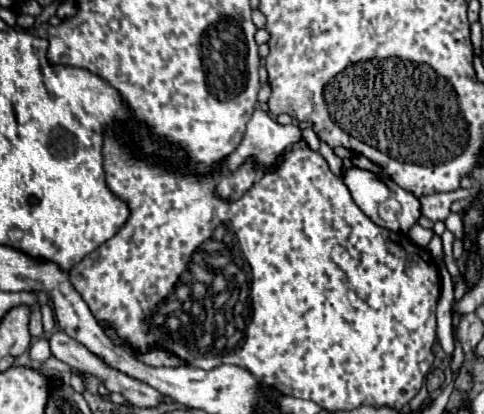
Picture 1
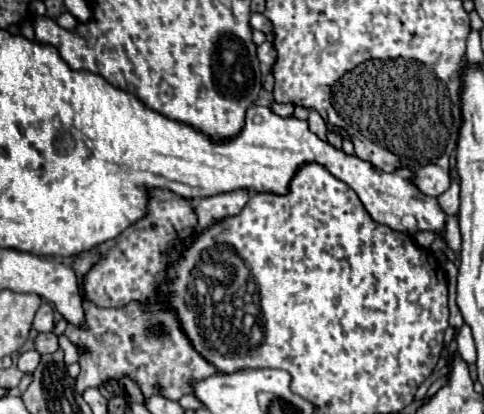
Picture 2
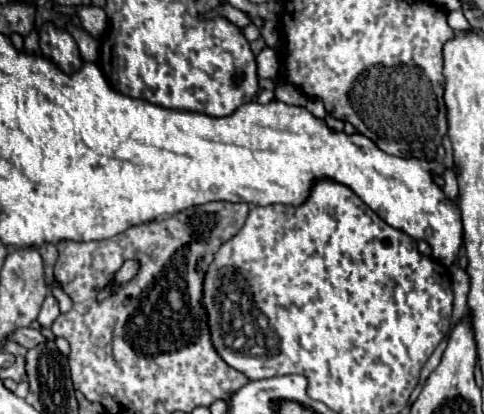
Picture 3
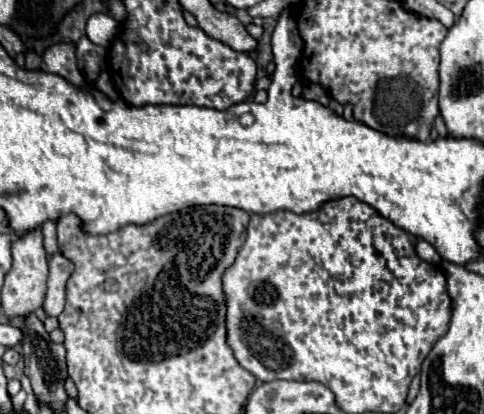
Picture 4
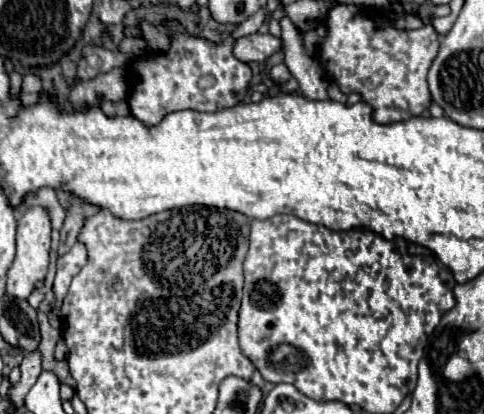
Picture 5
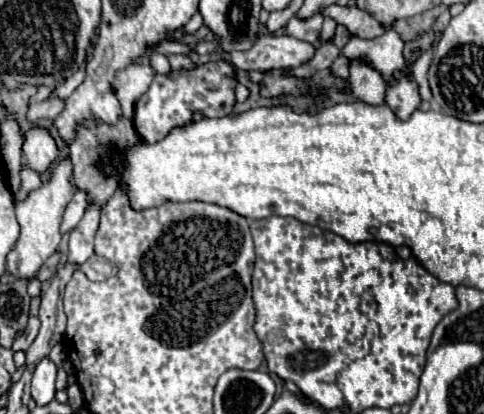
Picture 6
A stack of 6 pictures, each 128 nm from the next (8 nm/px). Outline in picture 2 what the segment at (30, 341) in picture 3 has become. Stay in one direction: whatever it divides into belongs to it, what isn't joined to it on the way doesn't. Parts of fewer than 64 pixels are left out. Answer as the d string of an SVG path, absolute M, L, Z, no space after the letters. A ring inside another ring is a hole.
M38 334L34 338L34 350L40 354L52 354L58 348L58 338L54 334Z

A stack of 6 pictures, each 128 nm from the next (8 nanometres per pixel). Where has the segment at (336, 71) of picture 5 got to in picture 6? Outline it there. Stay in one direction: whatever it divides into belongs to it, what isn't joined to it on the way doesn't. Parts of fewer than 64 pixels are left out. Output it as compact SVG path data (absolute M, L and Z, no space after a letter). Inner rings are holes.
M402 76L402 80L392 80L386 92L386 104L394 110L394 114L400 120L406 120L414 110L420 106L420 96L418 96L418 86L414 80Z

